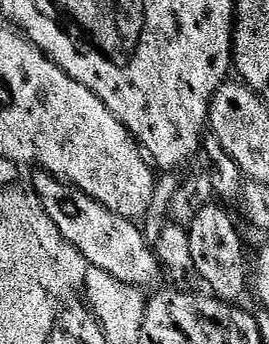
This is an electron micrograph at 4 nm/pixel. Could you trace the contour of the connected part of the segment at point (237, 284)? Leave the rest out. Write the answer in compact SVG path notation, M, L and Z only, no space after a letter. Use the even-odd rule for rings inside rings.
M221 203L209 204L187 225L191 239L192 272L198 273L209 284L208 292L223 301L235 303L245 291L245 280L250 280L249 261L245 258L245 245L233 217Z

